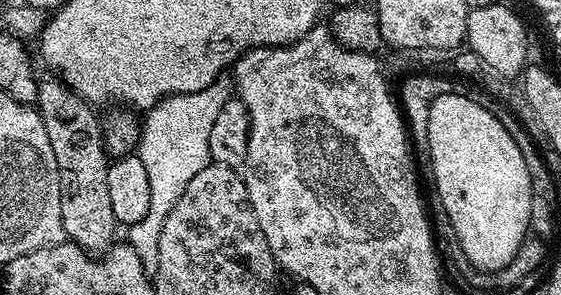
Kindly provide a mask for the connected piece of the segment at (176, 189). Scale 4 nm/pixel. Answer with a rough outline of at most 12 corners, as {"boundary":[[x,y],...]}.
{"boundary":[[233,96],[164,97],[142,120],[138,155],[150,211],[126,243],[149,274],[158,238],[190,181],[213,163],[210,130]]}

